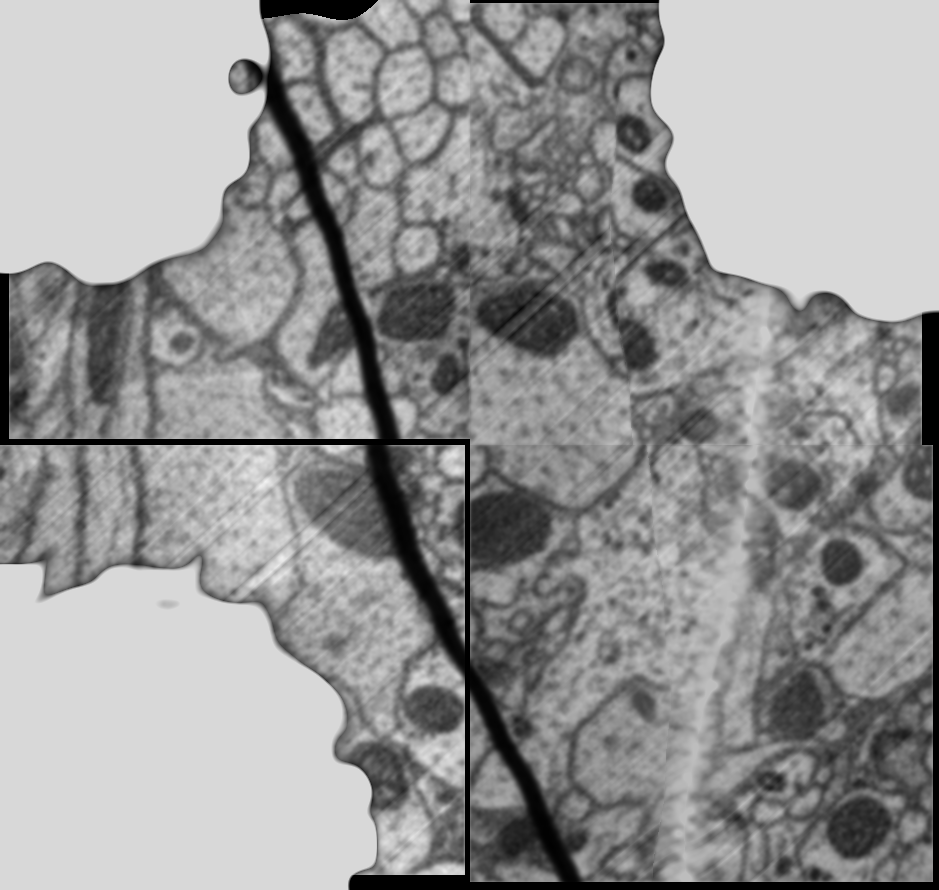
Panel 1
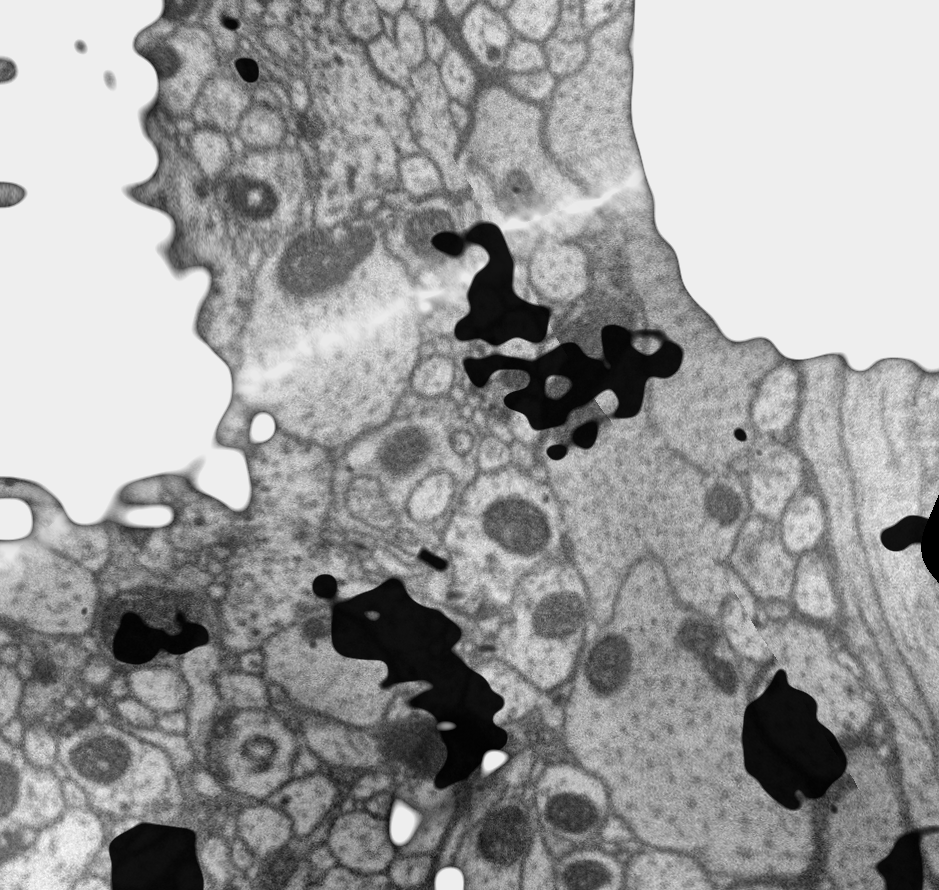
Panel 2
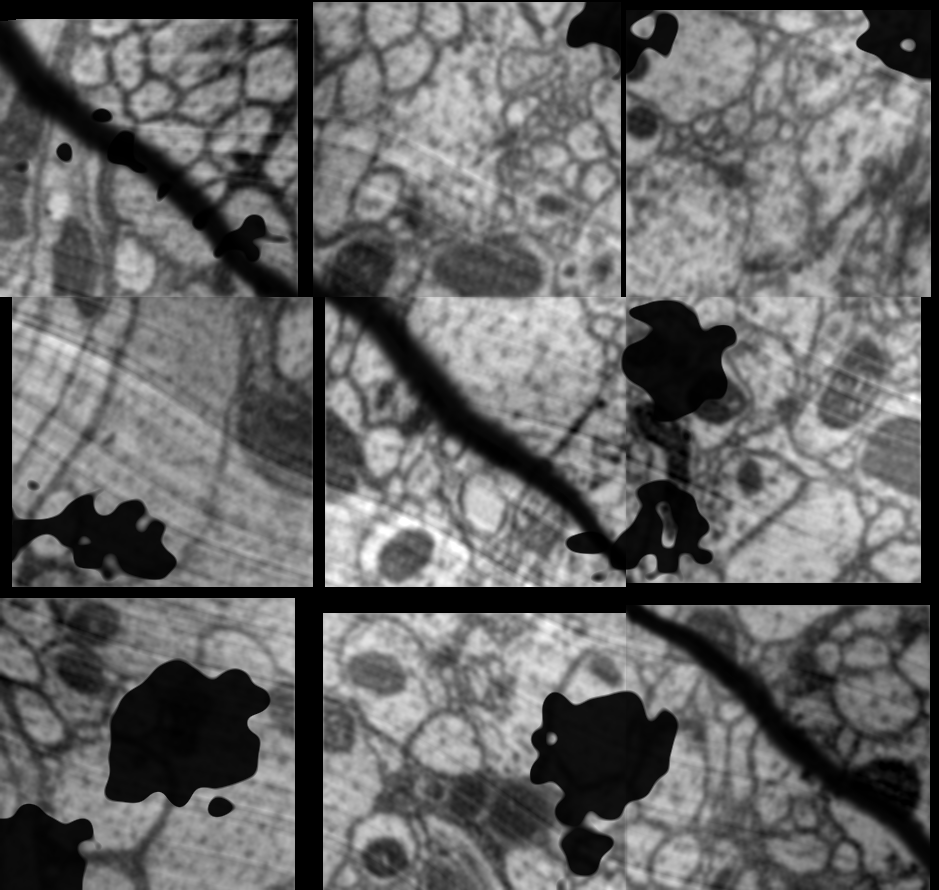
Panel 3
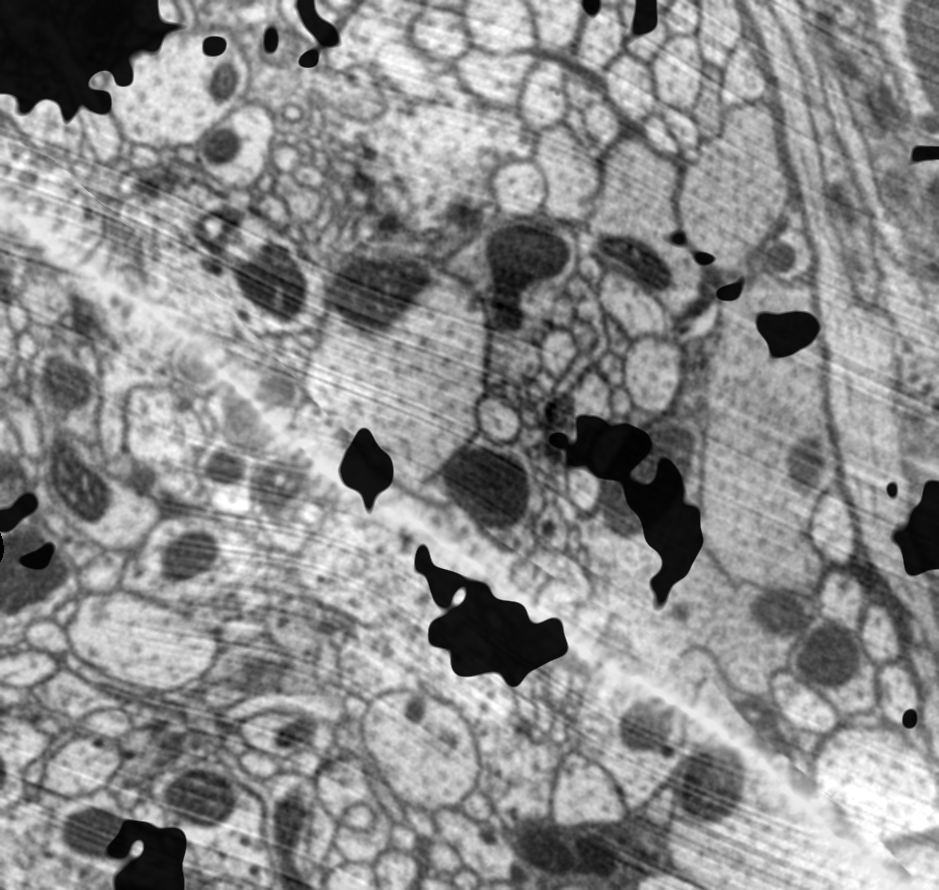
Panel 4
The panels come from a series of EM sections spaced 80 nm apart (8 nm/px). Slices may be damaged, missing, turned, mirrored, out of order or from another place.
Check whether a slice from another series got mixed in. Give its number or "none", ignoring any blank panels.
none

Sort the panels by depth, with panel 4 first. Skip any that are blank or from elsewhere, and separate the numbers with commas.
4, 1, 3, 2

